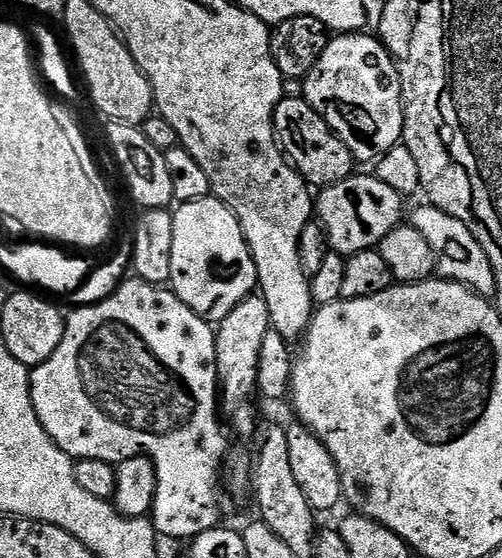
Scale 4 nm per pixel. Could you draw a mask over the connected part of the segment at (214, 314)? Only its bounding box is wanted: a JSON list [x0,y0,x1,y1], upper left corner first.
[169,196,258,324]

